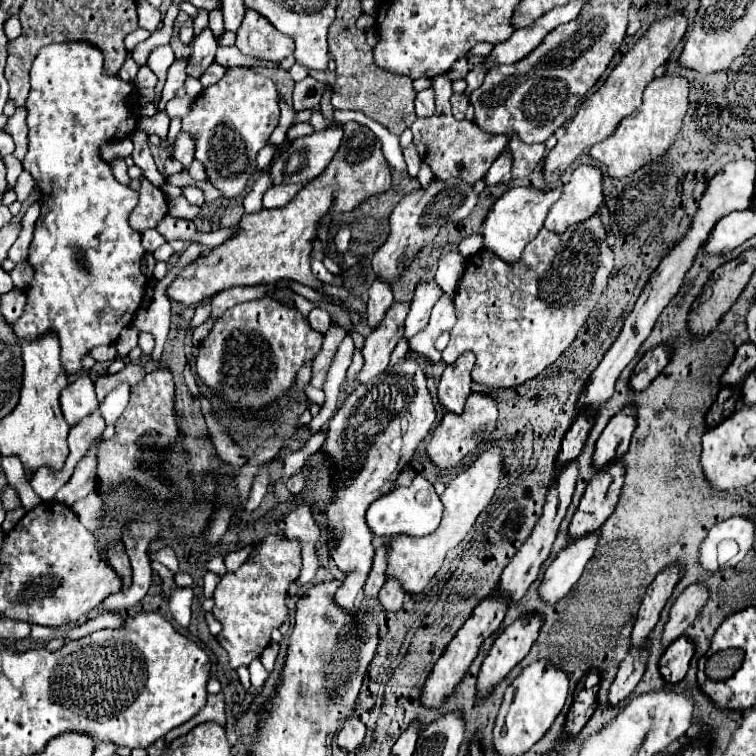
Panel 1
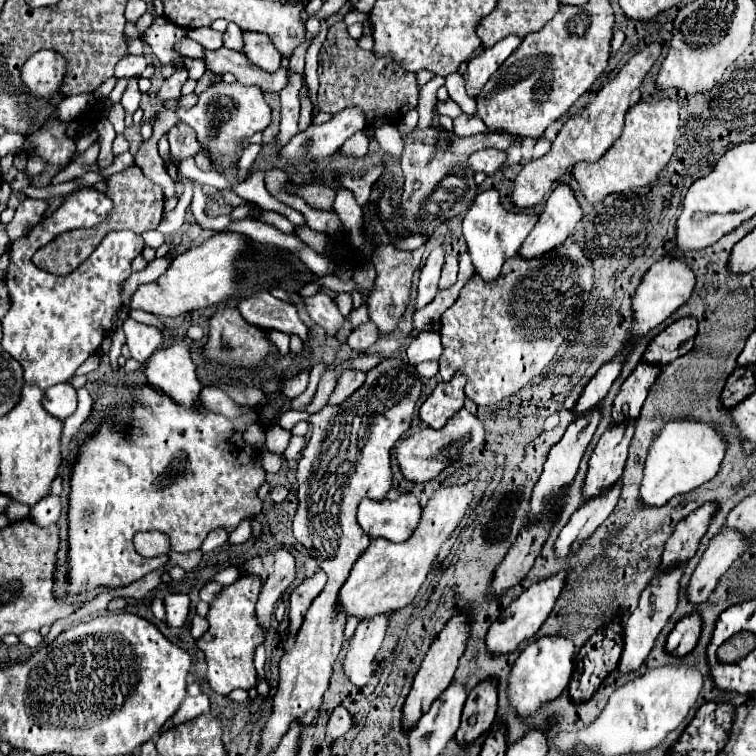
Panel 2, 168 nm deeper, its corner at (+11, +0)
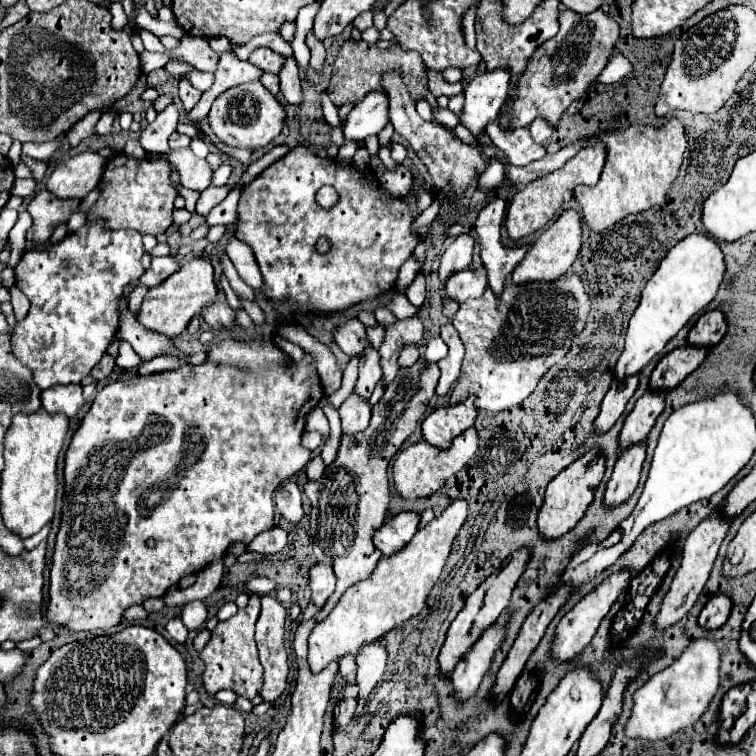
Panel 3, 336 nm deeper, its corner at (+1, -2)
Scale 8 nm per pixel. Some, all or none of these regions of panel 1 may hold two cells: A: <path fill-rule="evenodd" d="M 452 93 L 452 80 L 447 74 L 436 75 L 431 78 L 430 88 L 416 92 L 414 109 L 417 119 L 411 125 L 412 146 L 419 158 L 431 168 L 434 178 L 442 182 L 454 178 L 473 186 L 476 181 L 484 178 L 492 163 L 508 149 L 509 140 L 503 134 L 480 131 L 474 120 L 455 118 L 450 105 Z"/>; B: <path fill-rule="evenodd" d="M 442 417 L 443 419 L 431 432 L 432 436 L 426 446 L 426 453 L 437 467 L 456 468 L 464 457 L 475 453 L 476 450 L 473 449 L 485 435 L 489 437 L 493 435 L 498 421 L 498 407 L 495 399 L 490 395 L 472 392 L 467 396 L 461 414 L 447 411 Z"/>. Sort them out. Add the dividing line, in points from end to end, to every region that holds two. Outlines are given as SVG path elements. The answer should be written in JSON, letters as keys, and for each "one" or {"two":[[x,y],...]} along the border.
{"A":{"two":[[430,88],[434,95],[434,110],[429,115],[417,118]]},"B":"one"}

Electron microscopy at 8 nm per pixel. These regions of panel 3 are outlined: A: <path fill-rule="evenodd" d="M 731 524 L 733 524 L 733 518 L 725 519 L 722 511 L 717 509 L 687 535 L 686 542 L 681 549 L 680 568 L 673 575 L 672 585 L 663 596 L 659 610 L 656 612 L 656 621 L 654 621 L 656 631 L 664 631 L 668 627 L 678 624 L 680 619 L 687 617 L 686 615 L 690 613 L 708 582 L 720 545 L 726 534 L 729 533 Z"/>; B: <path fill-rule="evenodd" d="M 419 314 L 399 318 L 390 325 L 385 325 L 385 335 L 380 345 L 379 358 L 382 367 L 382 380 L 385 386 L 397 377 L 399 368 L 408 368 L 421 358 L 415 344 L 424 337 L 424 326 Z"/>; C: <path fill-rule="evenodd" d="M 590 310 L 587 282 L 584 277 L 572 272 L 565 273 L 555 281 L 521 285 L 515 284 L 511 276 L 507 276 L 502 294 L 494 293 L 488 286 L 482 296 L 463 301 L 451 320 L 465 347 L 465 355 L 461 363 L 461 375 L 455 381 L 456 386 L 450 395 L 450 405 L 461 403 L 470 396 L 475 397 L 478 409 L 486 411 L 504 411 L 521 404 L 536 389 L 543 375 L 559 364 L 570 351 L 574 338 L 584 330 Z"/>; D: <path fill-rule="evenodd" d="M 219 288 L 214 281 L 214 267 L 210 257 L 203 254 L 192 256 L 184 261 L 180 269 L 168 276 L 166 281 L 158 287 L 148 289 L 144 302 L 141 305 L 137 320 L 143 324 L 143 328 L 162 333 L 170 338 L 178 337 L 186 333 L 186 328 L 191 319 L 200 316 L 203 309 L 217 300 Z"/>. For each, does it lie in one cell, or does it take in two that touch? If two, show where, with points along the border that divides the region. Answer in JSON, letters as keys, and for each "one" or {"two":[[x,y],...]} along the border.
{"A":"one","B":{"two":[[414,344],[407,345],[398,354],[396,362],[399,367]]},"C":"one","D":"one"}

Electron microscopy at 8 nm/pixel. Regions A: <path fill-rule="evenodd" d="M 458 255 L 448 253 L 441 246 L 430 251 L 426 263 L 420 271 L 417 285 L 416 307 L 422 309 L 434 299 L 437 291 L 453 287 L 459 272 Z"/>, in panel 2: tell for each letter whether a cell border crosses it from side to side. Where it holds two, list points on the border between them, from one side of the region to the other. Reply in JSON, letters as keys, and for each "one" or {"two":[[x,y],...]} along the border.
{"A":{"two":[[448,253],[441,267],[438,279],[439,289]]}}

